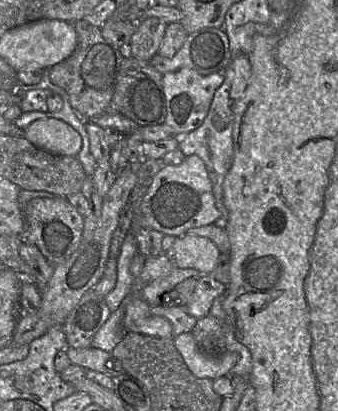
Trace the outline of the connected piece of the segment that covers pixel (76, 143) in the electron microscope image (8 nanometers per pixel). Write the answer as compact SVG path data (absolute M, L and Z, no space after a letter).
M56 118L34 121L24 131L24 136L36 147L56 155L76 157L82 147L79 132Z

